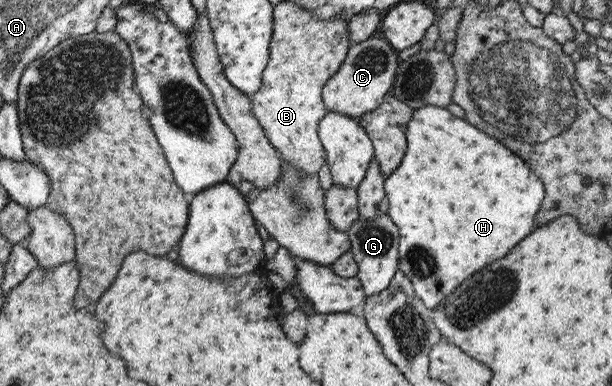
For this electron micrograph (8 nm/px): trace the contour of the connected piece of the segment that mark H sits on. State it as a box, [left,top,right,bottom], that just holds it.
[383,105,544,312]

